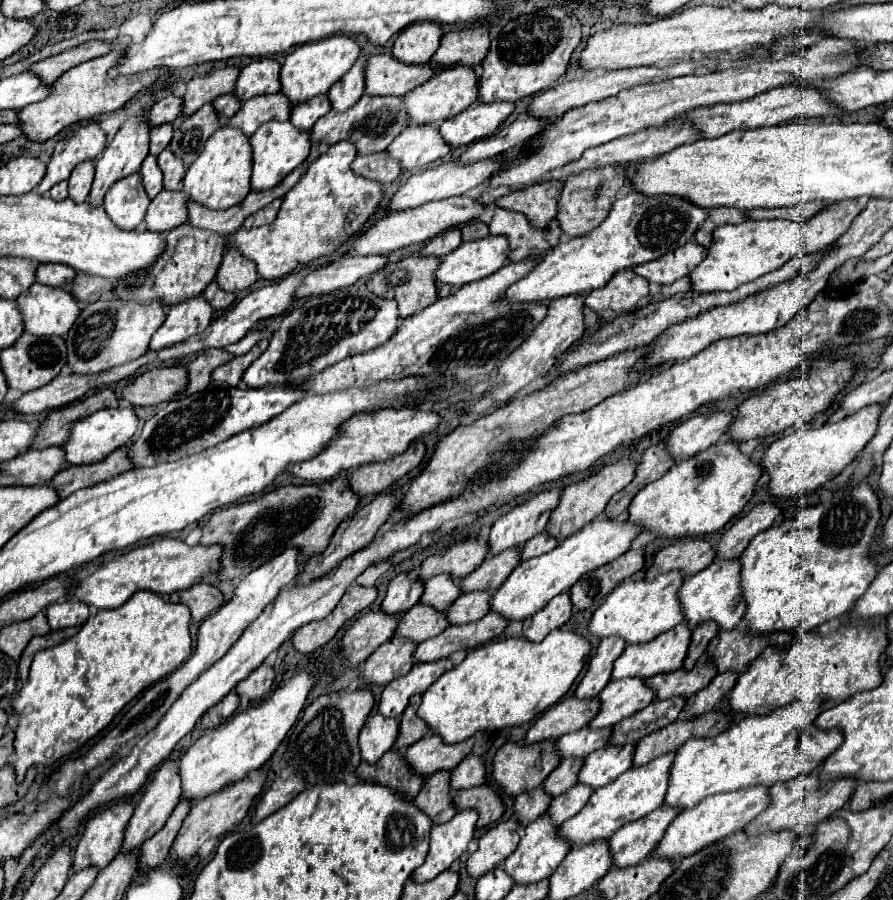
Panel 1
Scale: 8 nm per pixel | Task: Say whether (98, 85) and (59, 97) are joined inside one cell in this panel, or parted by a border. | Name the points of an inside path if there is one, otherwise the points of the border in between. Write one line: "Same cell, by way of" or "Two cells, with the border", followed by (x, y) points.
Same cell, by way of (79, 90)

